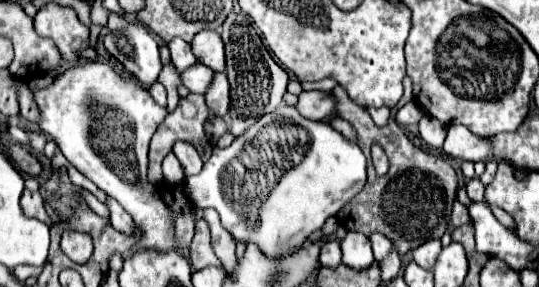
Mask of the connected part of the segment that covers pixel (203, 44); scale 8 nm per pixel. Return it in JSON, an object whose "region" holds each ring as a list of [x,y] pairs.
{"region":[[[216,30],[198,32],[192,40],[192,52],[200,64],[212,68],[214,72],[224,72],[224,44]]]}

